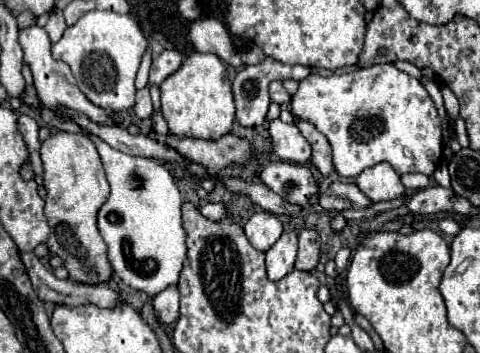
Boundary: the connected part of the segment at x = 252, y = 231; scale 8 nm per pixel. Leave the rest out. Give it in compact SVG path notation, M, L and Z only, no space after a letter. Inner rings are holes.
M262 211L262 213L254 213L246 225L244 225L246 237L248 241L258 249L258 251L268 251L282 235L282 223L278 221L278 217L274 213Z

